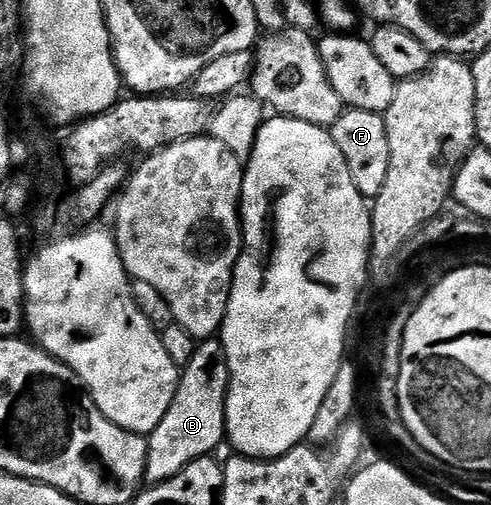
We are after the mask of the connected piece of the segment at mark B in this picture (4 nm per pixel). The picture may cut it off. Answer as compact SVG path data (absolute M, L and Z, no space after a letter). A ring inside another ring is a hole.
M208 338L196 347L193 362L182 369L177 394L165 410L165 418L147 436L147 465L145 480L148 485L163 484L181 474L185 466L197 462L202 456L211 456L227 434L227 388L231 375L223 345L218 339Z

